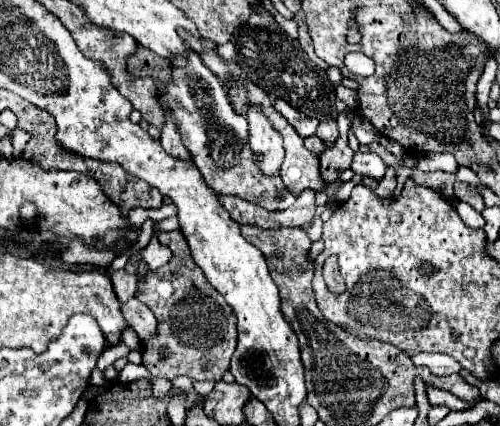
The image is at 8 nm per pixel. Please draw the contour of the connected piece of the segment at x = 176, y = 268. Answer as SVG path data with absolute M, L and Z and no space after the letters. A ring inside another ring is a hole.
M180 228L172 232L158 232L160 244L172 250L172 258L164 268L146 270L138 274L138 262L126 264L126 272L138 276L136 298L146 304L158 320L156 336L142 344L142 364L150 370L152 378L188 376L192 380L222 380L230 368L230 358L236 348L236 316L220 292L206 280L190 256L186 238ZM166 348L168 358L160 358L158 350Z

